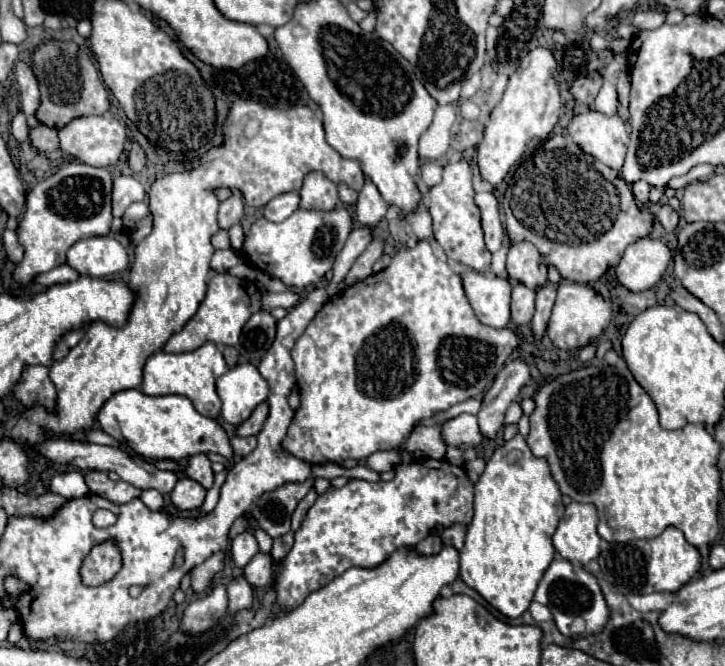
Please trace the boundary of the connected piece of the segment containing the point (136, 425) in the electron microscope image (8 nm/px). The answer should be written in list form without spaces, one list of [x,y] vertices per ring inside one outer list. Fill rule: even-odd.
[[[140,389],[118,391],[98,411],[98,423],[100,423],[104,433],[112,435],[124,447],[132,449],[134,453],[138,453],[138,455],[142,455],[144,459],[150,459],[150,461],[158,461],[158,459],[180,461],[180,459],[186,459],[186,457],[192,457],[192,455],[198,455],[198,453],[224,455],[230,461],[230,467],[215,474],[214,485],[207,491],[199,517],[203,517],[214,510],[226,475],[235,465],[234,453],[222,425],[216,423],[214,419],[206,417],[206,415],[200,415],[192,407],[190,399],[186,399],[184,395],[150,397],[150,395],[144,395]]]

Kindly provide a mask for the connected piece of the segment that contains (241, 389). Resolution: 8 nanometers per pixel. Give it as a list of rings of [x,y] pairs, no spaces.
[[[250,363],[232,367],[216,381],[216,391],[222,399],[222,417],[230,425],[244,423],[256,405],[268,399],[268,383]]]

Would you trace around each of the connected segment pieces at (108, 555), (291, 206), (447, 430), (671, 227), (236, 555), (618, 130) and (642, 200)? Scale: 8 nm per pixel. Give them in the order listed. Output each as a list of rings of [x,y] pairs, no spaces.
[[[114,539],[102,541],[92,547],[84,557],[80,567],[82,583],[88,587],[98,587],[108,583],[122,569],[122,555]]]
[[[286,193],[274,197],[266,207],[264,207],[264,217],[270,221],[284,221],[290,217],[296,209],[300,207],[300,195],[298,193]]]
[[[462,413],[450,421],[446,421],[442,425],[442,441],[446,445],[458,447],[462,451],[474,449],[480,441],[482,435],[478,435],[478,423],[476,423],[476,415],[468,415]]]
[[[662,205],[662,207],[660,207],[660,213],[658,213],[656,217],[658,217],[658,221],[662,223],[662,227],[664,227],[666,233],[676,231],[676,227],[678,227],[678,213],[676,213],[670,205]]]
[[[244,531],[232,541],[232,559],[236,567],[244,567],[256,553],[258,553],[258,541],[254,539],[252,531]]]
[[[598,111],[574,115],[568,125],[568,133],[574,143],[594,159],[612,169],[620,169],[624,165],[630,133],[618,115],[606,117]]]
[[[638,181],[632,185],[632,191],[634,191],[634,199],[636,203],[640,205],[646,205],[648,203],[648,193],[650,193],[650,185],[646,181]]]

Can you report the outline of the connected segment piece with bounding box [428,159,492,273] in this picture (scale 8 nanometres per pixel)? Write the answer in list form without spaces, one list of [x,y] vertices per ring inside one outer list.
[[[462,159],[458,163],[448,163],[444,167],[442,181],[430,189],[430,215],[434,219],[434,237],[444,249],[444,253],[478,271],[478,273],[488,273],[490,263],[492,263],[492,253],[486,249],[484,243],[484,233],[480,225],[480,211],[474,203],[474,189],[472,189],[472,171],[468,163]]]

